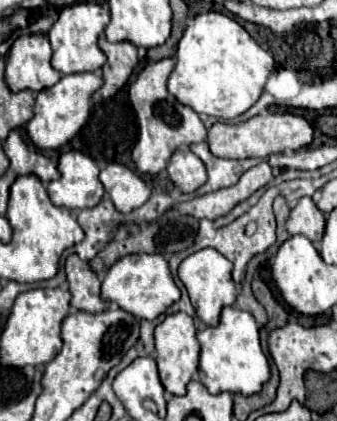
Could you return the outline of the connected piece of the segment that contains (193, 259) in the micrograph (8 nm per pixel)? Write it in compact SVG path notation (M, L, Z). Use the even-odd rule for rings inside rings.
M201 249L201 251L189 255L187 259L181 261L181 265L179 265L179 279L187 287L191 305L195 307L197 317L205 325L215 327L219 323L219 317L221 317L223 307L233 305L235 299L237 299L237 287L233 283L231 273L233 273L233 263L229 259L225 259L215 249Z

